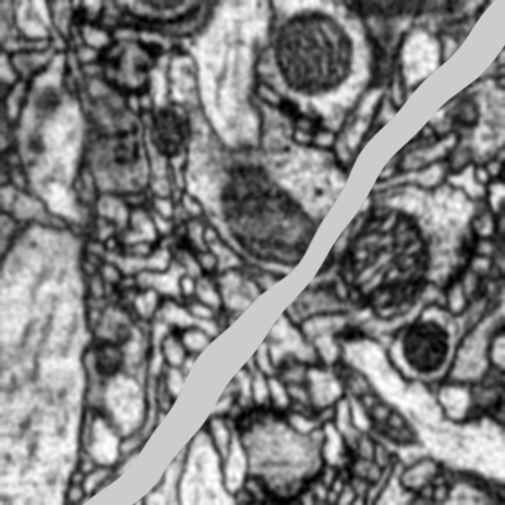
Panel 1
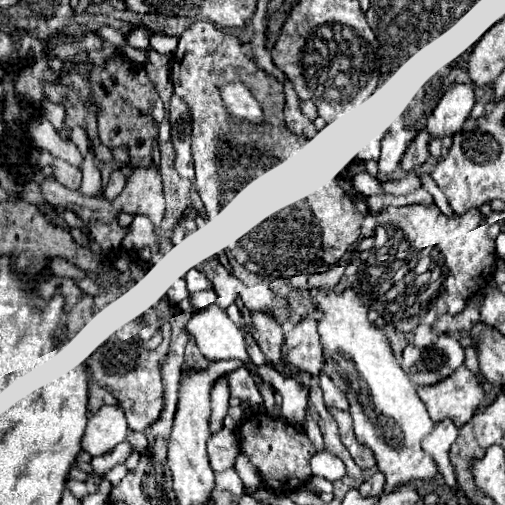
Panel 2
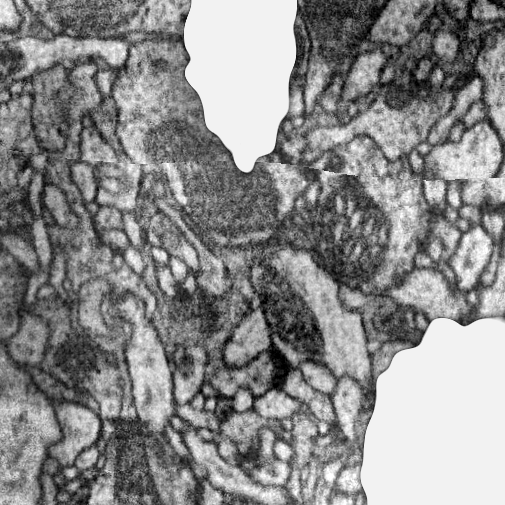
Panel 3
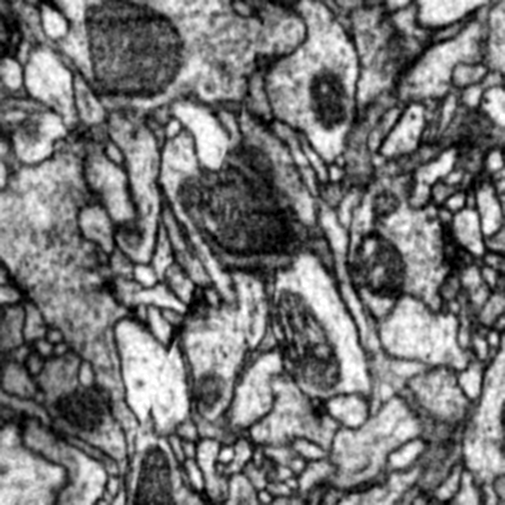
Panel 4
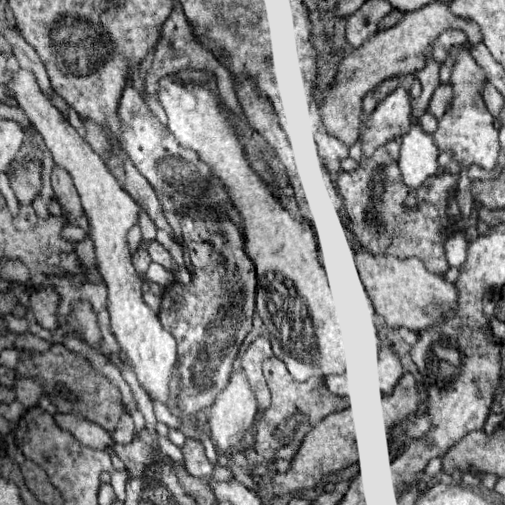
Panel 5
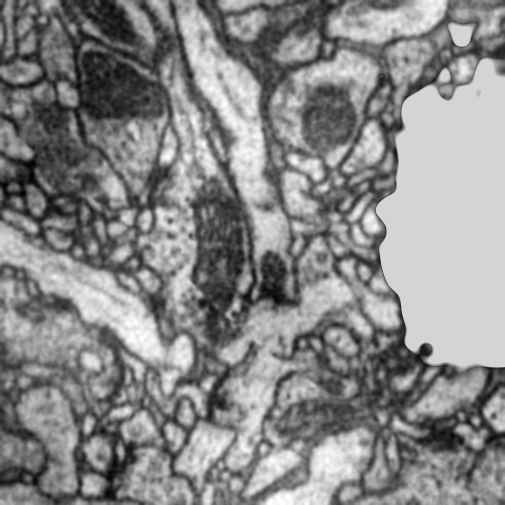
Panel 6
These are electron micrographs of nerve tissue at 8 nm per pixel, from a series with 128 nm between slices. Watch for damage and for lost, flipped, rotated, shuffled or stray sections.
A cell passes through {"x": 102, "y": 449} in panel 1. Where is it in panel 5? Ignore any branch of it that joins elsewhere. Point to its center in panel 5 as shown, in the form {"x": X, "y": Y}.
{"x": 75, "y": 471}

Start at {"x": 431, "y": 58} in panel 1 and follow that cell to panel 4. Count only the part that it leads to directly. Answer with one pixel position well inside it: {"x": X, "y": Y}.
{"x": 404, "y": 140}

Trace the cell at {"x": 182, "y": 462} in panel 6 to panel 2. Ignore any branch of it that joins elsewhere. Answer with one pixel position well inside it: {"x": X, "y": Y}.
{"x": 303, "y": 347}

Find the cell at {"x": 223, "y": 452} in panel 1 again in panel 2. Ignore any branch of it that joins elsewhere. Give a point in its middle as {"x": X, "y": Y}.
{"x": 220, "y": 397}

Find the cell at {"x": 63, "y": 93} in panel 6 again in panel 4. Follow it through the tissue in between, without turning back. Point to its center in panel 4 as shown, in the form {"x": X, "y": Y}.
{"x": 95, "y": 223}

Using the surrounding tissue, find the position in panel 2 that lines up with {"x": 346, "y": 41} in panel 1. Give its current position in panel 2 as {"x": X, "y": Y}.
{"x": 373, "y": 55}

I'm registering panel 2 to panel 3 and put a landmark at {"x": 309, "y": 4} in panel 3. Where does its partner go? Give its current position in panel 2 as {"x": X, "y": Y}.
{"x": 378, "y": 24}

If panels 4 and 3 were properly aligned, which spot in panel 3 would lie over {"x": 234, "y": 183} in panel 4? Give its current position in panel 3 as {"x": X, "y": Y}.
{"x": 180, "y": 142}

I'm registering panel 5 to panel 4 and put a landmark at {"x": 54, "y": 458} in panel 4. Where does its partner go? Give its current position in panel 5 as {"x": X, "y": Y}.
{"x": 59, "y": 449}

